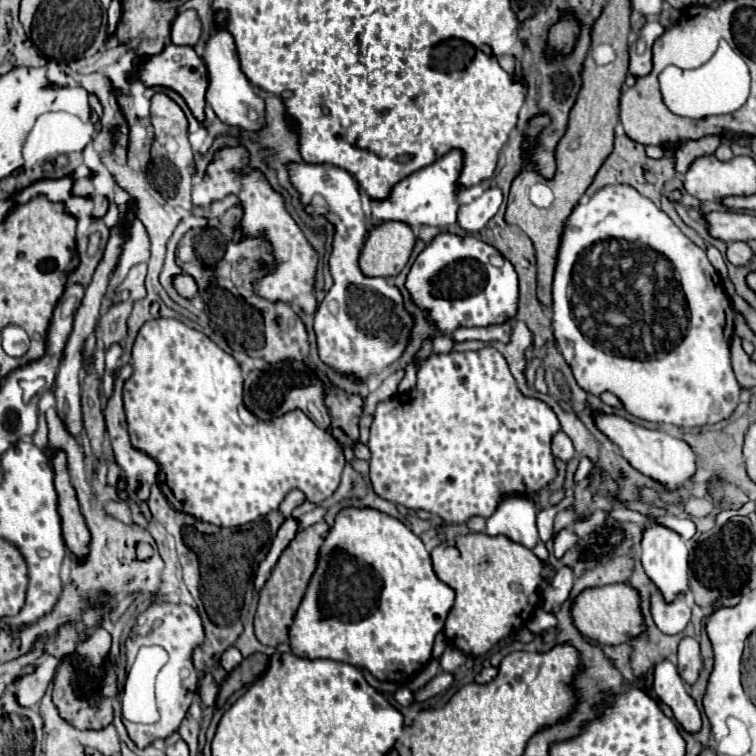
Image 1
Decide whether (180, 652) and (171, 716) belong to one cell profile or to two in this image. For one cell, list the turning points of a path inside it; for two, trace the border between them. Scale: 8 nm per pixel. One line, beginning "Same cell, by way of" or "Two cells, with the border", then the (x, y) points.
Same cell, by way of (175, 686)

